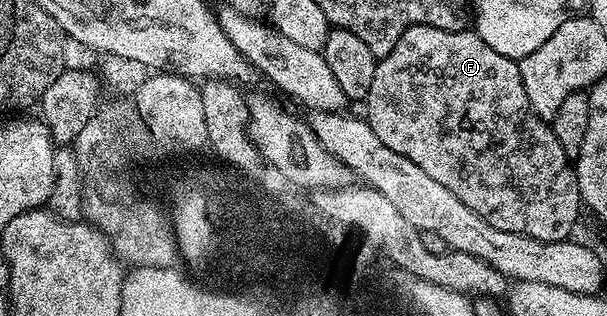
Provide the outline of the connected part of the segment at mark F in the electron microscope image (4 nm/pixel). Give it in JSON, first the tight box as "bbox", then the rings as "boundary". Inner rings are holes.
{"bbox":[365,24,581,242],"boundary":[[[428,24],[409,26],[409,30],[405,30],[405,34],[397,38],[397,46],[389,50],[384,60],[376,63],[373,86],[369,86],[365,107],[368,126],[373,134],[377,134],[377,138],[381,138],[381,142],[385,142],[385,146],[389,146],[389,150],[397,150],[397,154],[409,158],[409,162],[417,162],[417,166],[421,166],[421,170],[425,170],[429,178],[434,178],[436,182],[441,182],[441,186],[445,186],[445,190],[457,194],[457,198],[461,198],[461,202],[465,202],[469,210],[481,214],[481,218],[485,218],[489,226],[497,226],[497,230],[509,230],[509,234],[537,238],[541,242],[561,242],[572,235],[571,231],[579,220],[579,208],[581,209],[575,169],[569,163],[565,150],[561,150],[561,142],[557,142],[550,123],[542,120],[529,106],[529,94],[525,94],[525,82],[521,82],[519,61],[505,58],[505,54],[497,54],[497,50],[493,50],[493,46],[489,46],[489,42],[485,42],[478,32],[450,32]]]}

